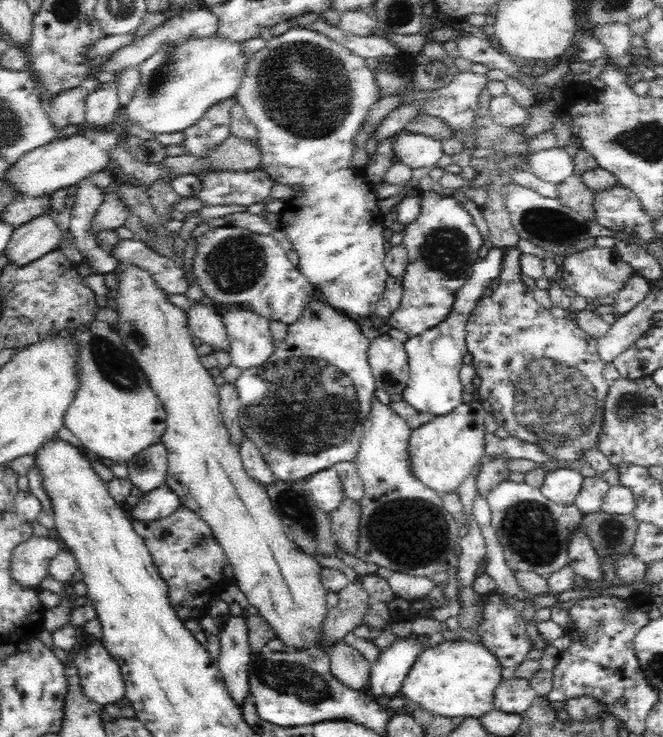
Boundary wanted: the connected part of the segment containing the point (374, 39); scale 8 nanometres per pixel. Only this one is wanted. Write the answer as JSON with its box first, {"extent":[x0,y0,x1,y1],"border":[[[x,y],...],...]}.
{"extent":[307,18,402,58],"border":[[[318,18],[307,30],[316,32],[318,35],[328,37],[333,42],[340,44],[341,47],[350,50],[356,54],[366,58],[397,57],[402,50],[394,46],[394,43],[380,36],[353,36],[345,34],[339,26],[328,25],[322,18]]]}

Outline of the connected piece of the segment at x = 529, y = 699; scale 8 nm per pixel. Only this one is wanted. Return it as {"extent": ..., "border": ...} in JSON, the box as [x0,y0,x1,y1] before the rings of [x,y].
{"extent":[494,677,537,716],"border":[[[516,677],[502,679],[495,690],[494,709],[522,716],[532,706],[537,696],[536,691],[530,686],[529,679]]]}

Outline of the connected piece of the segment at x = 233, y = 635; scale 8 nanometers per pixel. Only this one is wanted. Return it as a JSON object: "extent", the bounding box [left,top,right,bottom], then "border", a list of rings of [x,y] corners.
{"extent":[216,613,254,707],"border":[[[243,613],[228,617],[225,627],[218,633],[221,652],[216,660],[228,694],[240,707],[249,696],[250,681],[248,681],[247,669],[254,655],[248,643],[246,616],[247,614]]]}

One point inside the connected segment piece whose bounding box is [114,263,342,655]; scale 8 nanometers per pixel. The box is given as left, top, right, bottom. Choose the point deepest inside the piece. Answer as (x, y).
(205, 470)

